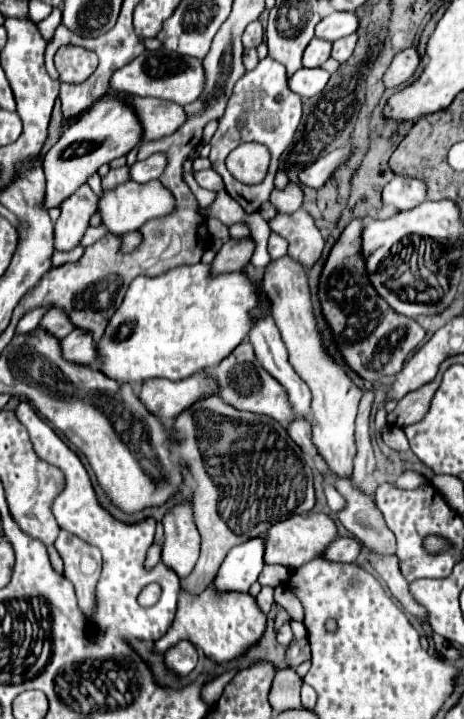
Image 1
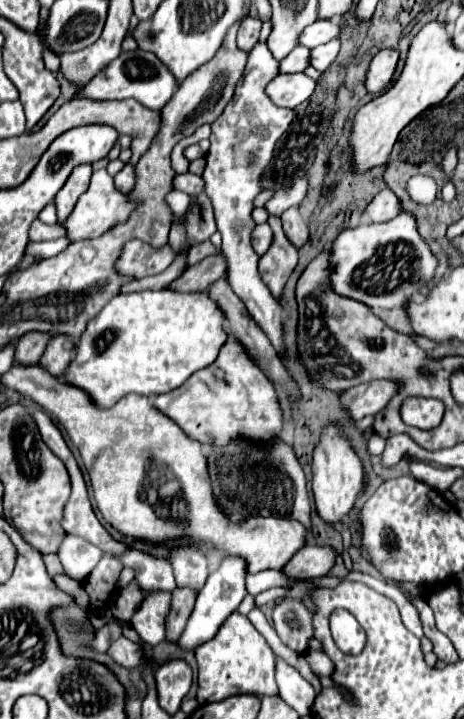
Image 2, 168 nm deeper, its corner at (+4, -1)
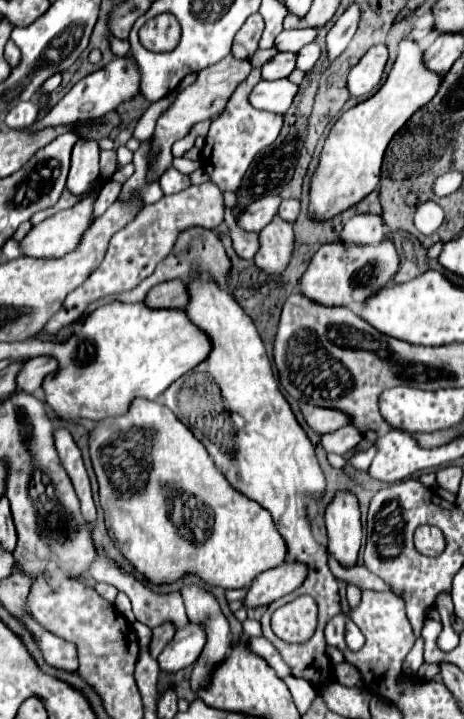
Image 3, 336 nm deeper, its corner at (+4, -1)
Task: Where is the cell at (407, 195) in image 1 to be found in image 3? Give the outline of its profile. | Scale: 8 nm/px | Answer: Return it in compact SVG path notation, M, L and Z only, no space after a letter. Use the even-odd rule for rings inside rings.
M371 212L353 216L341 232L341 240L349 244L377 244L383 236L383 218Z

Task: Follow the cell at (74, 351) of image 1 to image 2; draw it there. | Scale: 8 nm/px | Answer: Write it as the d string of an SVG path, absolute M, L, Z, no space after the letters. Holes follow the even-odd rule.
M55 336L49 340L39 360L39 366L57 378L61 376L61 372L65 372L65 364L69 364L71 358L73 358L73 340L69 336Z

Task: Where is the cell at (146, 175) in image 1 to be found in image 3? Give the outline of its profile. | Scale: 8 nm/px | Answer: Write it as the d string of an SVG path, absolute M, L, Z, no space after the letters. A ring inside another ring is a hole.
M107 180L107 184L101 188L101 194L95 202L95 210L93 210L95 216L101 216L117 200L117 196L121 194L121 188L123 184L115 184L115 180Z

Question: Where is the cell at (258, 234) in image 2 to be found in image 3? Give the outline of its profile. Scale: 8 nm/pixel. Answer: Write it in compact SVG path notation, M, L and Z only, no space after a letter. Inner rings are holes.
M226 206L224 222L228 225L229 234L231 234L231 240L233 240L233 248L235 248L235 252L237 252L241 258L251 260L251 258L257 254L257 248L259 248L257 232L245 232L243 228L239 228L231 209Z

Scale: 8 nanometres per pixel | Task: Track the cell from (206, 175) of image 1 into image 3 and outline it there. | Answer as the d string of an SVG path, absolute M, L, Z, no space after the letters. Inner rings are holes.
M169 168L159 178L159 186L161 186L161 190L165 194L177 194L177 192L181 192L181 190L185 190L185 188L191 186L191 178L185 176L185 174L181 174L181 172L177 172L175 168Z

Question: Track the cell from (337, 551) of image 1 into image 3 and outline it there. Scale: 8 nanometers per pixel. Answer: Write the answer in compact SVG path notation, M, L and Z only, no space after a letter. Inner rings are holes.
M283 562L281 566L259 574L249 586L245 606L247 608L267 606L277 598L291 594L305 582L307 574L309 574L309 568L301 562Z

